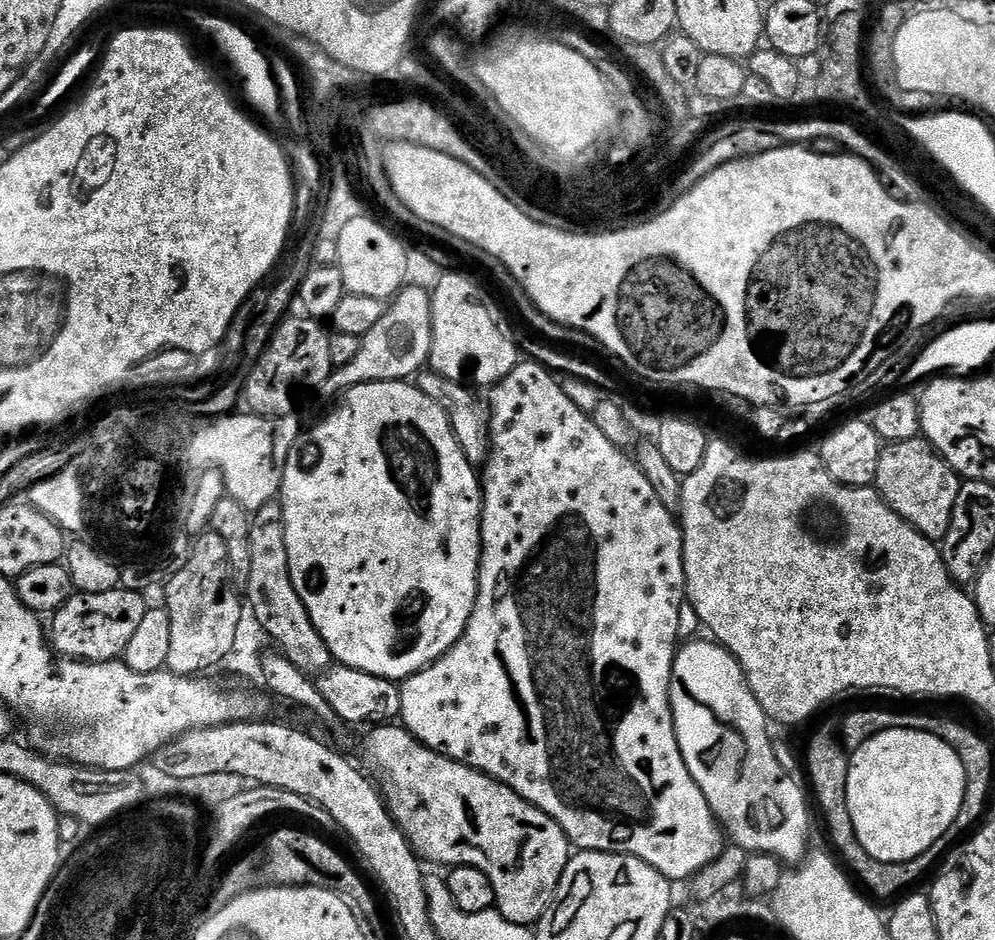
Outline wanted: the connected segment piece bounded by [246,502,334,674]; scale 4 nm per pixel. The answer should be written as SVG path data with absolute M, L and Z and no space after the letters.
M279 503L262 506L252 516L250 530L250 574L246 581L248 600L252 603L251 615L258 618L269 641L298 670L307 674L328 671L334 661L332 651L326 646L322 634L310 622L310 614L290 582L288 555L286 554L286 530L284 529L284 510Z

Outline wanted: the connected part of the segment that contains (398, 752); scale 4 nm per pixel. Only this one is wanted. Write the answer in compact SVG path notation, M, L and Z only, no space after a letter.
M376 726L371 731L364 740L364 760L380 775L379 783L388 811L408 837L416 855L421 858L429 856L436 864L465 864L482 870L482 874L490 878L490 886L494 886L495 911L515 924L539 924L546 911L545 904L551 901L560 885L570 859L568 836L562 826L485 772L475 772L465 764L419 744L403 726Z

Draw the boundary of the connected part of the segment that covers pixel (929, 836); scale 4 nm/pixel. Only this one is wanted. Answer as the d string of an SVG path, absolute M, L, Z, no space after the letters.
M895 728L894 730L886 730L874 734L874 738L870 738L862 747L855 749L851 753L848 761L848 814L847 819L851 820L858 842L862 842L862 846L866 850L866 854L870 854L874 858L878 858L882 862L906 862L918 858L918 854L922 854L926 850L936 848L940 844L942 834L953 831L956 819L960 813L965 811L962 804L962 798L966 794L966 770L962 770L962 758L958 758L958 754L946 742L942 742L942 738L938 738L934 734L926 734L918 730L902 730Z

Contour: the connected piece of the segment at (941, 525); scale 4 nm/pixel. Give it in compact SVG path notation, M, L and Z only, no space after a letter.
M923 438L897 444L885 443L880 449L874 485L876 491L888 507L893 508L912 528L919 529L923 520L932 520L932 525L923 529L927 540L943 541L950 530L954 502L958 498L961 483L961 477L957 476L956 471Z

